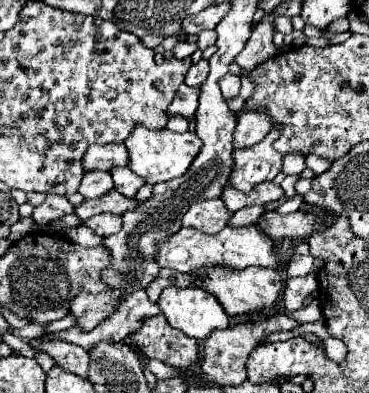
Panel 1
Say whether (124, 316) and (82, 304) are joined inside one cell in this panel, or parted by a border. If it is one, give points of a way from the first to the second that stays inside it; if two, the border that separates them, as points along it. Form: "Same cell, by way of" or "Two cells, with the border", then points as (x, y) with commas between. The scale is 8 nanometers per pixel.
Two cells, with the border (75, 325), (82, 327), (83, 331), (97, 328), (104, 320), (112, 317), (118, 306), (125, 300), (126, 295)

